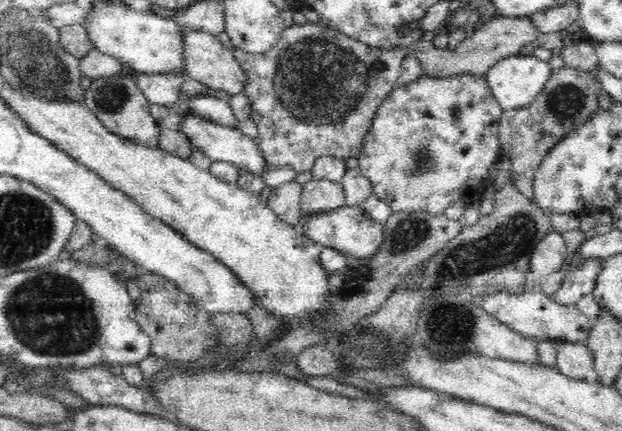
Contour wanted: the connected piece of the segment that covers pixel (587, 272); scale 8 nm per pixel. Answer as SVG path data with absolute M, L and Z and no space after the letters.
M589 258L581 269L566 273L561 288L553 294L553 299L561 303L575 303L583 295L595 291L599 275L603 271L603 258Z

